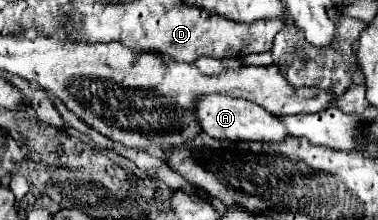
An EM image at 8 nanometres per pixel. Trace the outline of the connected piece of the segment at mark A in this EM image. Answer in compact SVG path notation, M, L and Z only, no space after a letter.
M204 95L198 103L194 103L196 119L200 123L200 129L214 137L214 139L226 139L226 141L282 141L288 133L284 125L268 111L264 111L260 105L250 103L246 99L236 99L228 95Z

